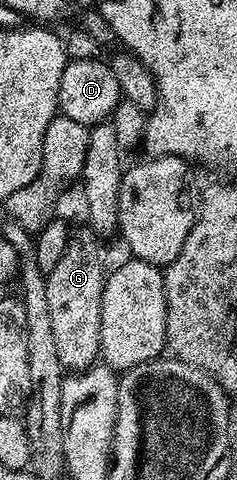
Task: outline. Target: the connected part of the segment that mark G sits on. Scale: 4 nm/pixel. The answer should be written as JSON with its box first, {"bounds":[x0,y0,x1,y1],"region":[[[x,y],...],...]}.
{"bounds":[45,226,105,374],"region":[[[83,226],[80,232],[72,231],[66,250],[53,270],[46,273],[45,294],[53,321],[53,335],[57,341],[57,358],[61,358],[64,369],[71,374],[84,372],[100,359],[101,294],[105,267],[99,244],[100,237],[90,227]]]}

